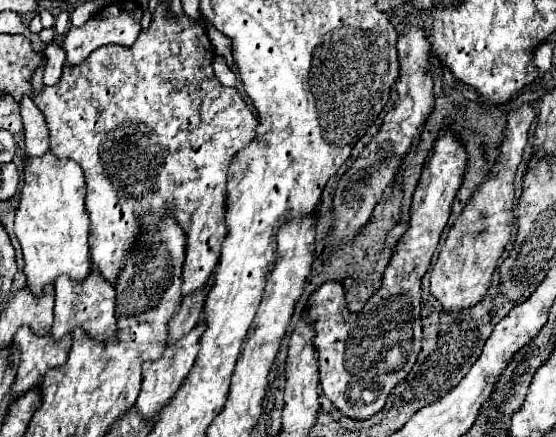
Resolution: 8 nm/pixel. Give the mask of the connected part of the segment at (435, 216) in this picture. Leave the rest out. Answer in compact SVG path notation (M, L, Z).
M445 130L437 138L431 156L425 162L419 184L415 188L407 232L401 236L401 240L393 248L395 252L385 268L381 288L367 300L361 312L357 314L349 312L343 302L343 292L333 290L333 288L329 290L329 284L327 286L321 284L309 300L311 314L315 316L315 350L319 356L321 388L323 388L323 394L333 402L333 406L339 408L347 418L369 418L375 412L379 412L385 406L389 392L411 372L421 352L421 278L431 266L433 252L439 244L441 232L451 214L451 202L455 198L455 192L461 186L465 164L467 164L465 148L459 144L459 140L455 138L451 130Z

